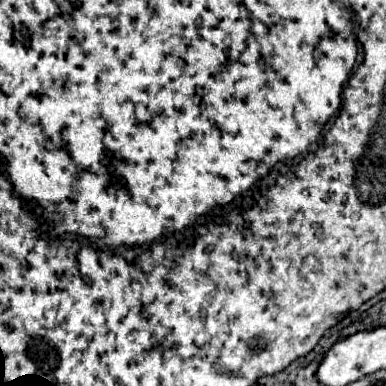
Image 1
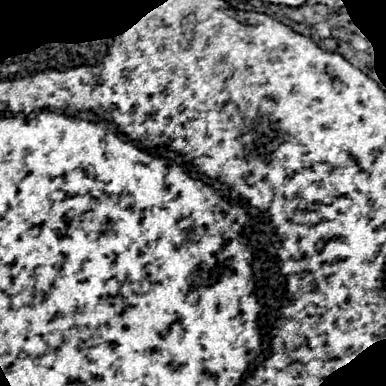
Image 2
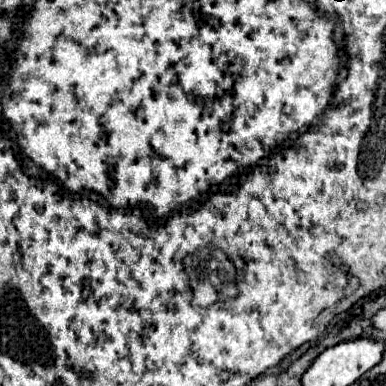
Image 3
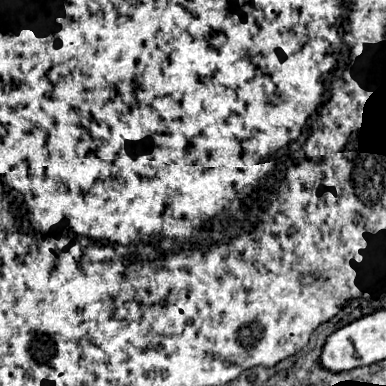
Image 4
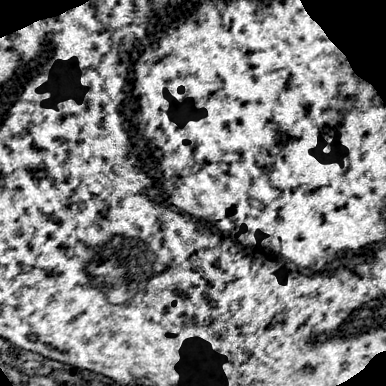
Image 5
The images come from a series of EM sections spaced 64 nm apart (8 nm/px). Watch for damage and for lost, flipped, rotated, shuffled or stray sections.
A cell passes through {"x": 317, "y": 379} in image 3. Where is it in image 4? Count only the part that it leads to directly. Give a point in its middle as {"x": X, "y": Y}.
{"x": 375, "y": 338}

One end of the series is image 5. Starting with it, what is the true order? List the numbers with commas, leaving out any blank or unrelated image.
5, 3, 2, 1, 4

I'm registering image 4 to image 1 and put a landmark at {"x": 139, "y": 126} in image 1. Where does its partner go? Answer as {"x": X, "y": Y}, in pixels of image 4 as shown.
{"x": 118, "y": 114}

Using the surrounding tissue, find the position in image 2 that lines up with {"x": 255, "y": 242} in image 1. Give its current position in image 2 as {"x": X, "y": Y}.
{"x": 207, "y": 115}

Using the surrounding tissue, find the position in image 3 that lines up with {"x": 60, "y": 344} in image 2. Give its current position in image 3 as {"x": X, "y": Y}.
{"x": 123, "y": 4}

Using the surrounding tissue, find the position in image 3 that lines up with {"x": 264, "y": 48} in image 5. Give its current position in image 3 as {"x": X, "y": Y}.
{"x": 102, "y": 36}

